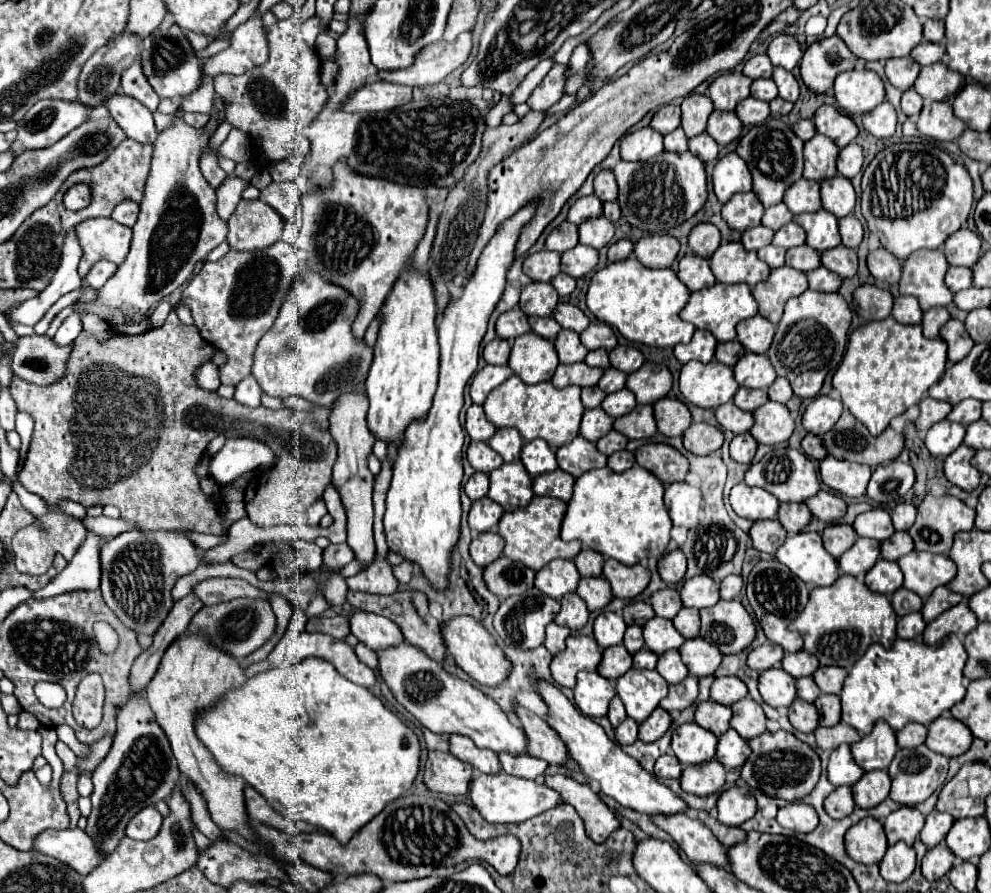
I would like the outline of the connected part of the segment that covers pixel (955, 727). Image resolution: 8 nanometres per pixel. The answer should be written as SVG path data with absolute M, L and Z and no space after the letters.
M943 715L937 721L933 721L929 725L929 735L925 745L935 751L941 753L945 757L955 757L965 753L973 743L973 733L965 727L965 723L961 723L959 719L951 717L951 715Z

